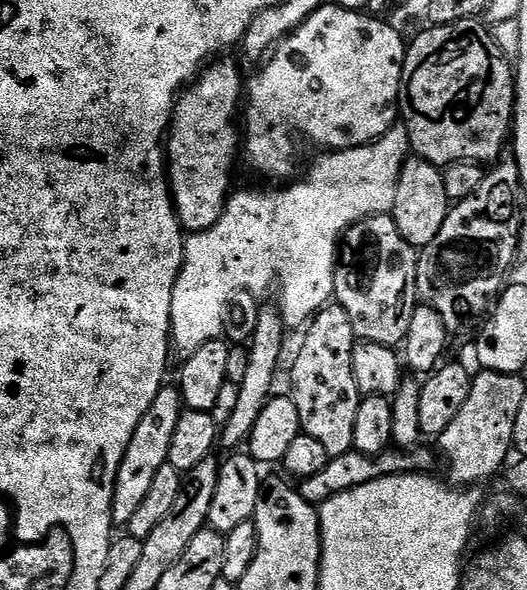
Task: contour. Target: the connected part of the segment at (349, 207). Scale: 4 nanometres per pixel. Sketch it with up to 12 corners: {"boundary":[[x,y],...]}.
{"boundary":[[391,127],[239,190],[183,246],[171,340],[224,337],[276,282],[284,327],[335,296],[347,229],[391,214],[411,141]]}

